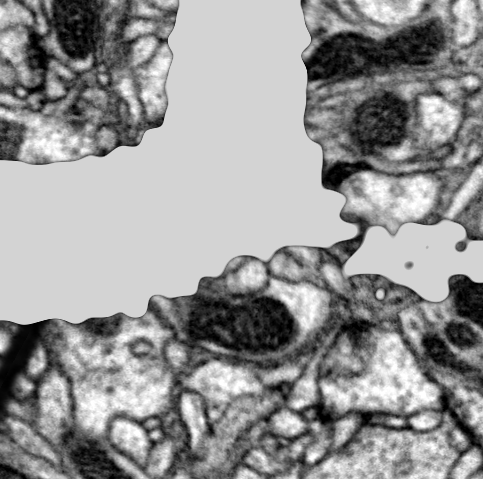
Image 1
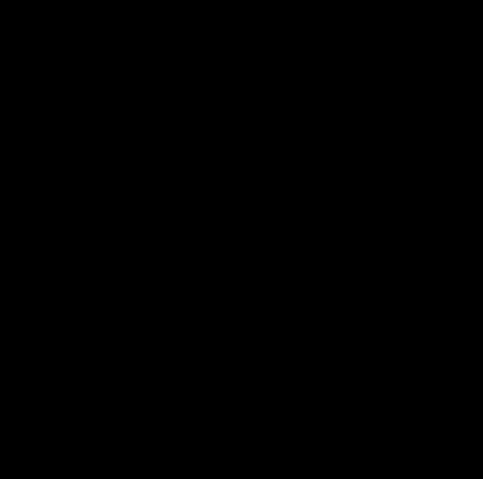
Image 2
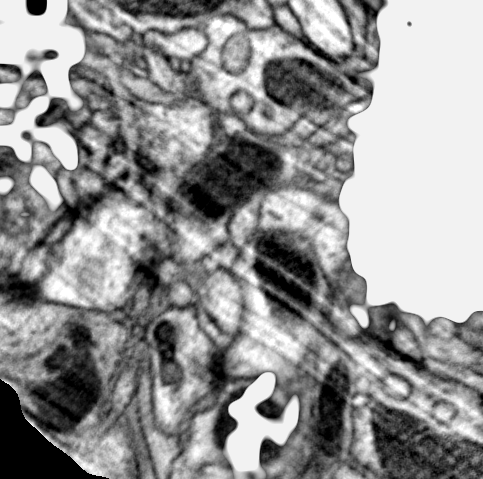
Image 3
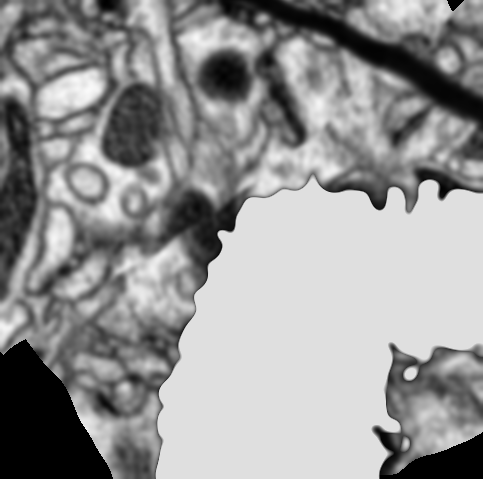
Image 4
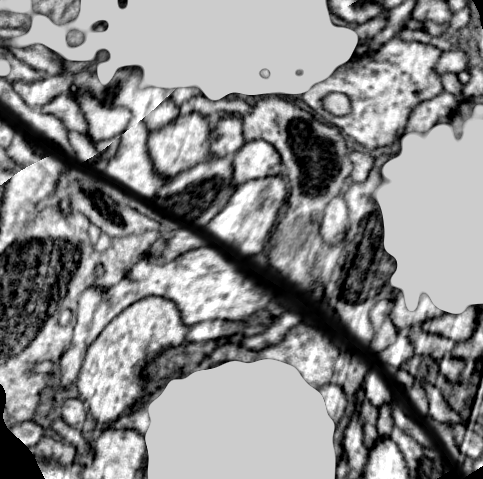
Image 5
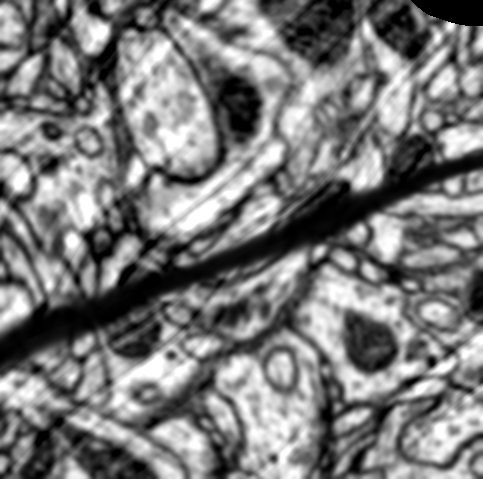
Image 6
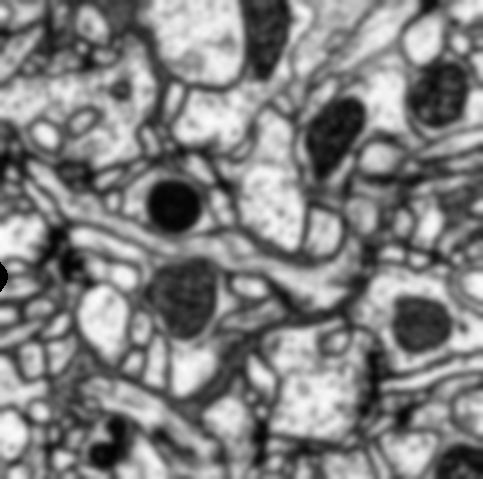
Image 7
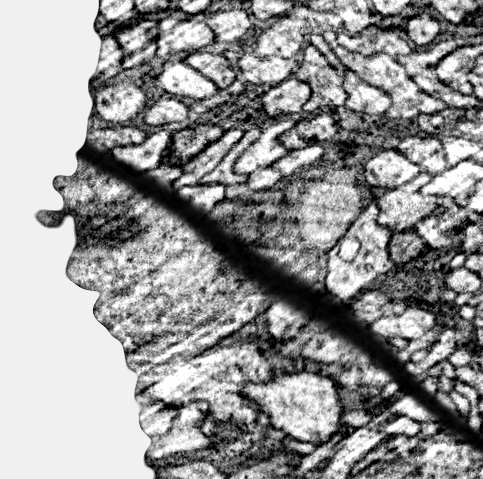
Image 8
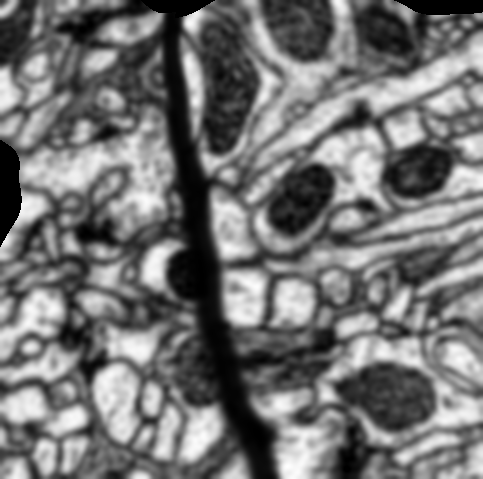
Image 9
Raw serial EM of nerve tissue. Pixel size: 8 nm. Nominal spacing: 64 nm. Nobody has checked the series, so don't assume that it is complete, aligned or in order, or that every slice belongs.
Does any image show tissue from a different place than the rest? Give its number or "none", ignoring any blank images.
8

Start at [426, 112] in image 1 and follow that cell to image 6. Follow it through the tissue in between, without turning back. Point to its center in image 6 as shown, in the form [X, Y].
[455, 142]

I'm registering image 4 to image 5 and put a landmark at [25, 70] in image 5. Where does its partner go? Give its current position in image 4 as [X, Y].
[467, 381]

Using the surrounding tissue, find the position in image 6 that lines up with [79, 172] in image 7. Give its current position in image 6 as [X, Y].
[50, 223]

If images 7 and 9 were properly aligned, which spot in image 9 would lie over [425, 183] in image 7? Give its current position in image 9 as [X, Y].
[400, 253]

